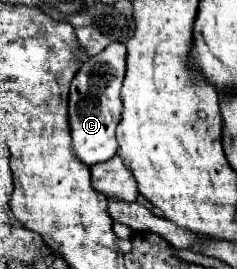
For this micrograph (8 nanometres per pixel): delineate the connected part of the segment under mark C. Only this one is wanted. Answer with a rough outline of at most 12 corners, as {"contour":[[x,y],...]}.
{"contour":[[125,46],[81,64],[69,92],[75,156],[117,154]]}

